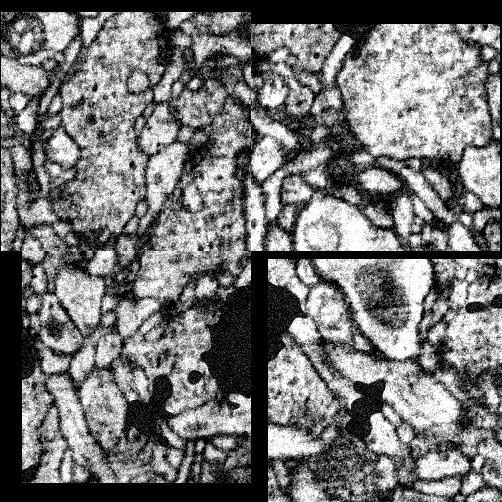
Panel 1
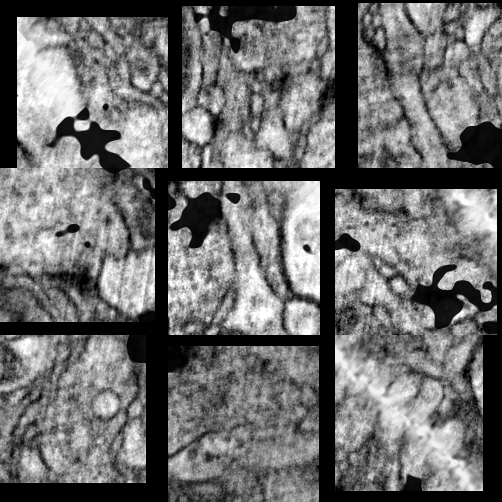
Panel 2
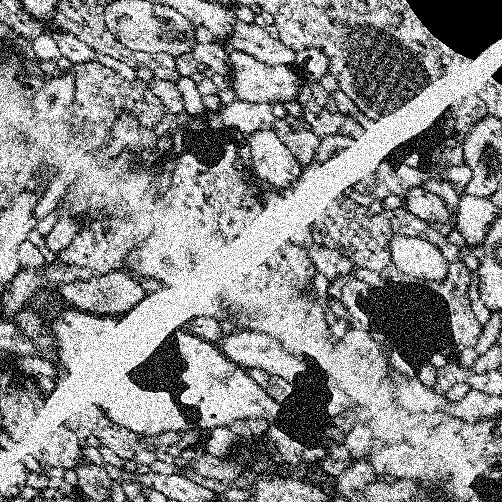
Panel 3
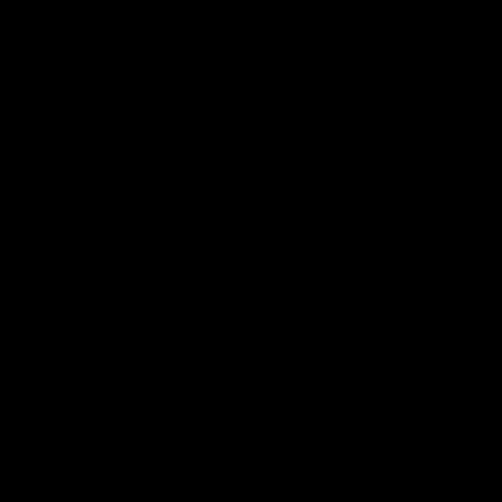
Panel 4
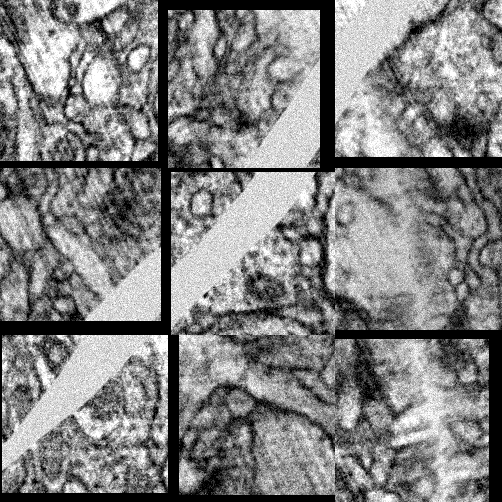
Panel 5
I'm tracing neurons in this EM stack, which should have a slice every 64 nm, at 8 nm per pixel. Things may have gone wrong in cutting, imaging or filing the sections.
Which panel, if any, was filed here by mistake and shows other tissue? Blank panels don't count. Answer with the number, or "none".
none

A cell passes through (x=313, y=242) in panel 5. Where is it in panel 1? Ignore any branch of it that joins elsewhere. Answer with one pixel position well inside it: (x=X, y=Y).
(x=306, y=270)

